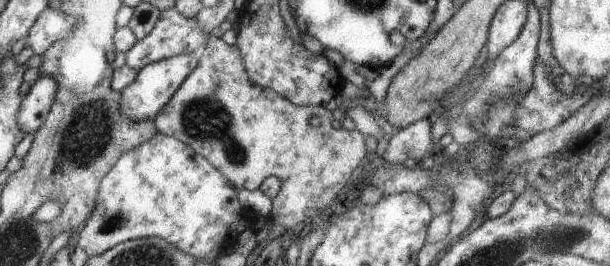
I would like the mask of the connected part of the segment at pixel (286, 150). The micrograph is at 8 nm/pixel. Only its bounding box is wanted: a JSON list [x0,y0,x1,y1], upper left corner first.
[156,36,367,232]

